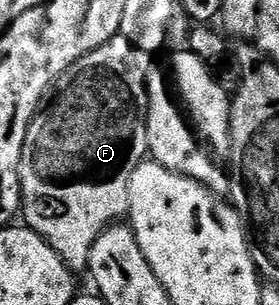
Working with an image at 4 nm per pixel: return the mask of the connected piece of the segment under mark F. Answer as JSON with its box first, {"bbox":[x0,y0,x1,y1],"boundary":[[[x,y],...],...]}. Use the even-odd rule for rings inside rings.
{"bbox":[20,36,154,274],"boundary":[[[115,36],[106,46],[86,54],[61,74],[54,85],[54,95],[36,113],[26,134],[20,163],[23,223],[60,255],[73,274],[87,273],[94,242],[108,227],[128,216],[130,178],[134,178],[134,170],[149,155],[148,74],[154,67],[152,60],[149,53],[134,46],[125,36]]]}

